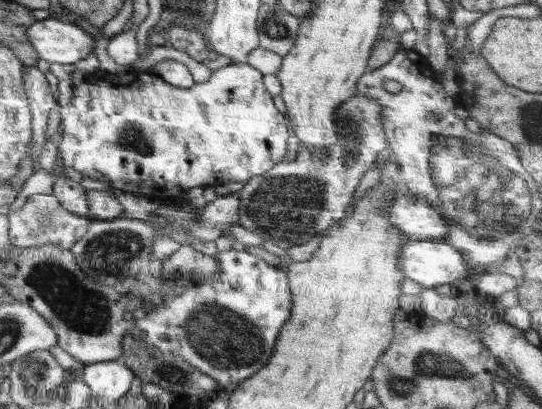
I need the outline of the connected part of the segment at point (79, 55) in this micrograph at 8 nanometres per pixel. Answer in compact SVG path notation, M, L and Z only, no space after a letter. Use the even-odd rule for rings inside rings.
M51 17L32 24L26 36L39 58L50 64L76 65L92 54L96 46L94 38L75 22L62 23Z

